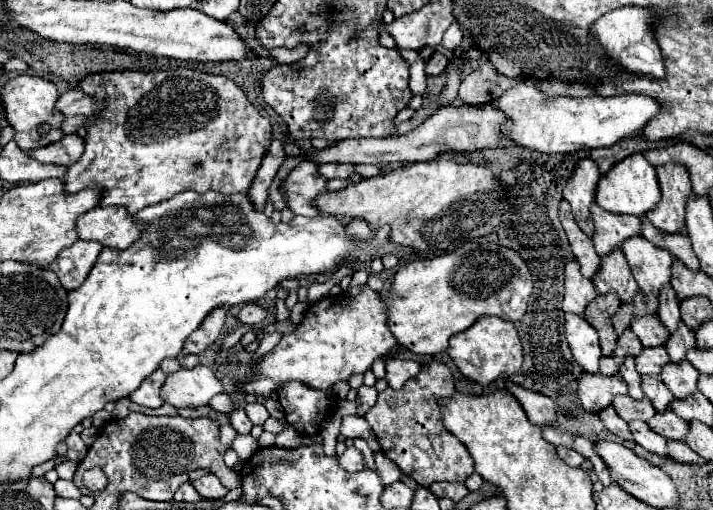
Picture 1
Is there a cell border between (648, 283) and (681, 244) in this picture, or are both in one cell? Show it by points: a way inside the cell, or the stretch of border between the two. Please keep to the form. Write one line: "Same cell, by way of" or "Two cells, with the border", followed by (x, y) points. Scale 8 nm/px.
Two cells, with the border (642, 235), (653, 245), (661, 249), (667, 249), (674, 259)

